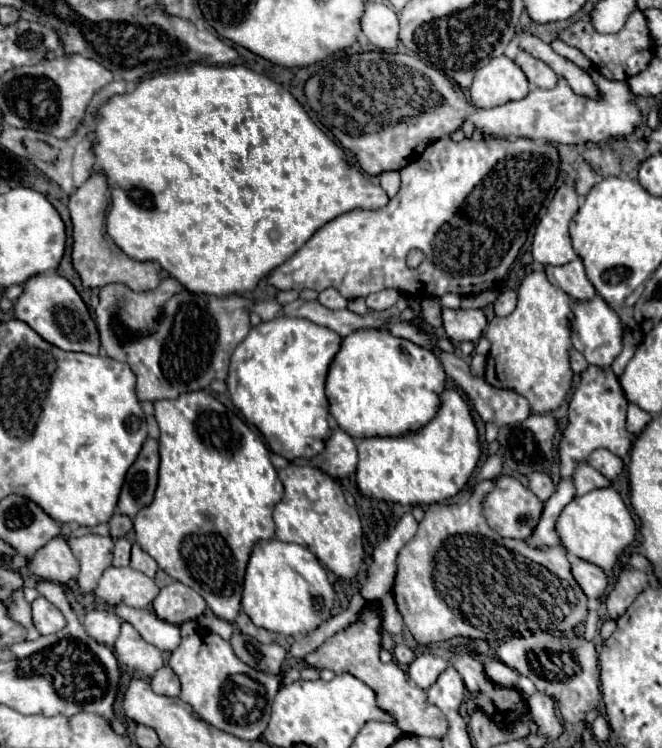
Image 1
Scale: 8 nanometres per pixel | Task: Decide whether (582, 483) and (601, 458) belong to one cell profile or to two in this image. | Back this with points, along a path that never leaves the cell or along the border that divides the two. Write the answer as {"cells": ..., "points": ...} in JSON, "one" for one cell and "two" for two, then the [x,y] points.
{"cells":"two","points":[[587,462],[588,465],[594,467],[596,471],[599,471],[602,475],[604,475],[604,477],[607,477],[611,482]]}

